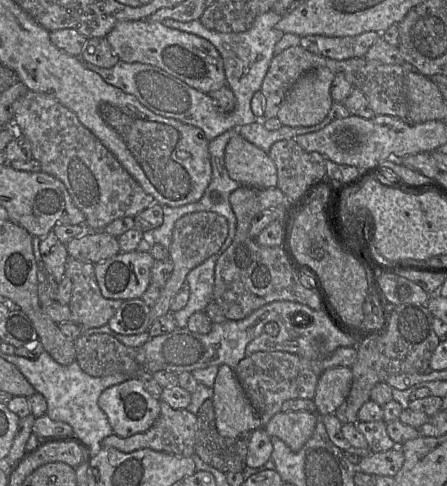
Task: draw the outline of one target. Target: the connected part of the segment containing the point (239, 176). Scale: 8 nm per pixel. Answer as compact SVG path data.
M234 134L225 148L225 168L231 179L254 188L277 187L277 169L268 153Z

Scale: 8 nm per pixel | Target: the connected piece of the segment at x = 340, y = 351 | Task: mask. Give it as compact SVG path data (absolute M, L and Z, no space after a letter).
M339 347L323 359L307 359L298 354L282 351L260 351L246 355L234 368L246 397L261 419L262 427L290 399L313 400L320 376L335 367L351 368L358 356L357 347Z

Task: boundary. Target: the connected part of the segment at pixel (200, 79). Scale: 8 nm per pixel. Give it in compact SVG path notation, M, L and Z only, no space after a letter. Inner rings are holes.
M144 19L119 22L105 38L120 61L157 67L206 94L227 86L224 64L218 50L196 35Z

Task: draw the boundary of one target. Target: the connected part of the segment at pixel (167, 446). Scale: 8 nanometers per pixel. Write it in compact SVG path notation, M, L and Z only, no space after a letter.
M160 400L160 408L159 417L147 431L137 433L127 438L120 437L113 433L102 441L101 447L115 448L125 453L148 448L179 457L193 457L195 454L194 439L197 416L187 409L174 409L163 400Z

